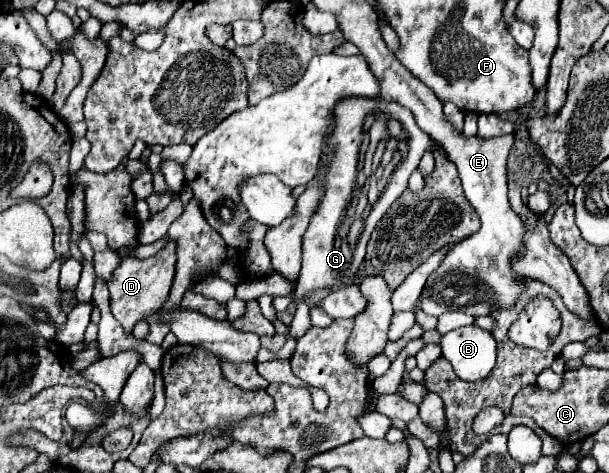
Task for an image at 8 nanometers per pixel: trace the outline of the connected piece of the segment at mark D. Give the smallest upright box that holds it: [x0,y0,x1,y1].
[108,240,176,332]

